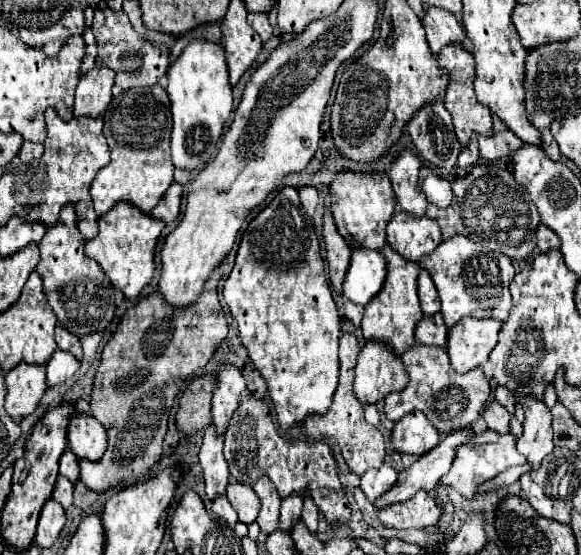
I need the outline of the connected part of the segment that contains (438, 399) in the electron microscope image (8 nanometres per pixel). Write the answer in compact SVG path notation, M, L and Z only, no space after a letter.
M414 344L408 352L404 352L402 362L410 376L410 382L402 392L394 392L384 400L384 414L390 420L398 422L404 414L420 410L428 416L438 432L448 434L454 430L464 430L480 418L480 412L490 398L490 384L482 368L458 374L452 370L448 352L444 348L426 348L420 344Z

